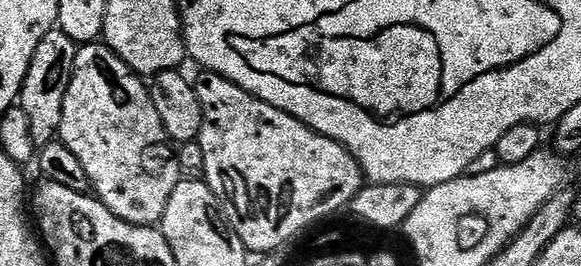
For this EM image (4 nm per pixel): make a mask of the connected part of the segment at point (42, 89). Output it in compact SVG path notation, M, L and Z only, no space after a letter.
M63 29L51 30L42 40L38 52L30 66L30 72L24 81L20 93L19 109L28 117L30 134L40 144L47 144L57 137L56 129L64 118L64 97L69 97L70 87L73 85L73 70L76 61L77 47L72 46L72 38L63 34Z

